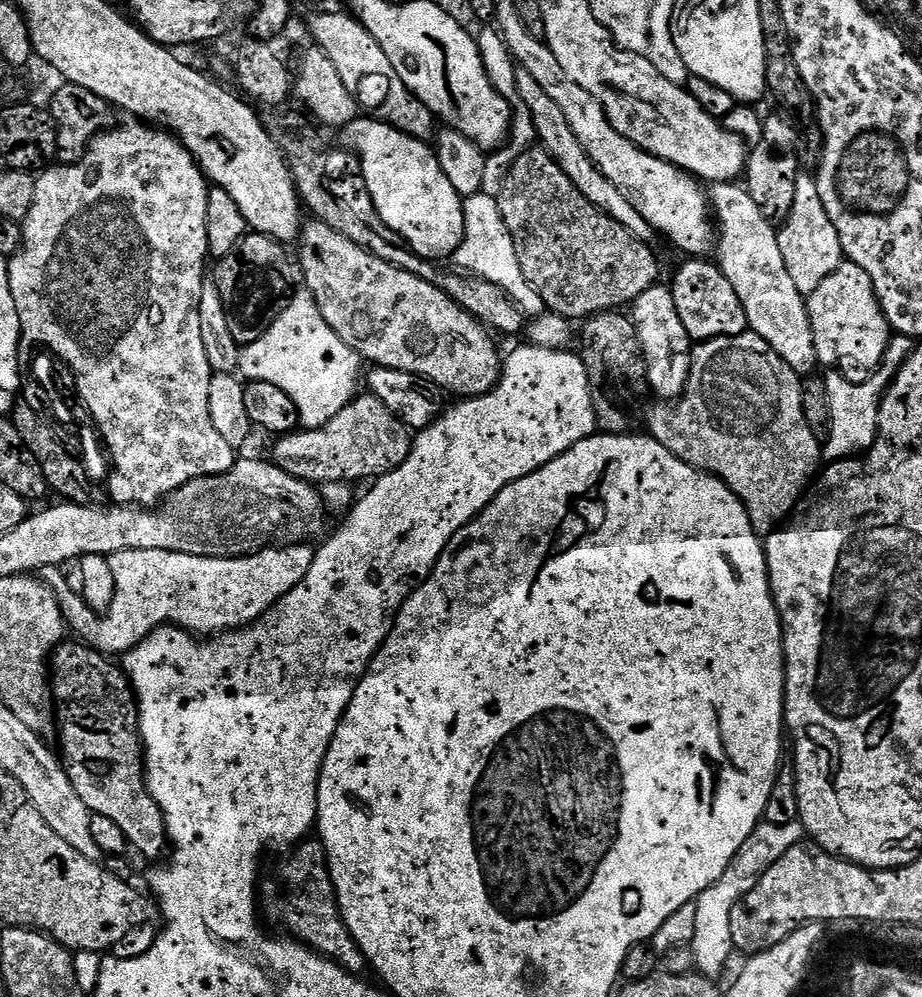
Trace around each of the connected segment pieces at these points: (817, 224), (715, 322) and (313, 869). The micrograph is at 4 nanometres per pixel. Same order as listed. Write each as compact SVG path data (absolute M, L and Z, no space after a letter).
M802 174L796 179L794 206L787 220L779 225L778 235L786 270L790 270L794 286L798 286L802 293L818 290L818 286L822 286L822 282L826 282L826 278L830 278L830 274L834 274L834 270L845 263L846 257L840 245L838 230L834 230L826 214L826 206L822 206L822 198L818 198L815 175Z
M708 258L685 260L688 261L670 281L670 289L689 338L693 342L703 342L749 331L746 310L742 310L742 302L738 302L738 294L734 294L734 286L730 286L730 282L722 274L719 263Z
M308 838L295 849L295 852L296 856L290 857L277 870L276 880L263 881L263 899L264 896L268 900L273 899L268 904L269 918L274 923L281 924L288 931L285 933L298 938L300 943L307 944L312 951L319 952L321 956L337 961L346 971L353 974L363 973L366 961L350 930L346 930L346 922L336 901L336 887L332 885L328 873L324 845L319 839Z

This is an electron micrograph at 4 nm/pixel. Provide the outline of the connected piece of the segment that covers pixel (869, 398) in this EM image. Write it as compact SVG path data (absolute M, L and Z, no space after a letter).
M832 370L826 376L824 385L830 398L830 430L822 444L822 456L825 461L835 462L859 457L868 451L875 442L880 431L880 401L890 383L889 377L872 374L869 380L861 384L851 384L844 376L839 376L839 371Z

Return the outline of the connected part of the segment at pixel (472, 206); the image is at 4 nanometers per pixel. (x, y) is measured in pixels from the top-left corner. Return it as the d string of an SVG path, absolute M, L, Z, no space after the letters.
M482 190L464 200L464 237L454 253L455 260L457 269L478 276L481 280L489 280L510 298L520 301L530 296L522 266L518 266L518 254L514 250L512 235L510 230L506 230L506 222L502 218L502 210L496 197L488 196Z

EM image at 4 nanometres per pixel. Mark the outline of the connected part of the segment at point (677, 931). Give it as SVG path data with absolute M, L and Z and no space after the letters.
M799 822L784 826L760 823L754 834L746 838L742 850L738 850L732 865L724 871L722 878L718 878L714 886L710 886L701 896L697 896L694 903L674 910L674 914L670 914L670 918L666 918L662 926L658 926L650 941L652 949L657 954L663 954L690 945L696 959L696 972L699 975L709 978L722 975L728 959L734 956L730 938L730 914L734 906L743 896L750 894L754 886L758 886L762 874L766 874L766 870L770 870L770 866L774 866L774 862L778 862L778 858L782 858L782 854L786 854L790 846L801 843L805 836L804 825Z

